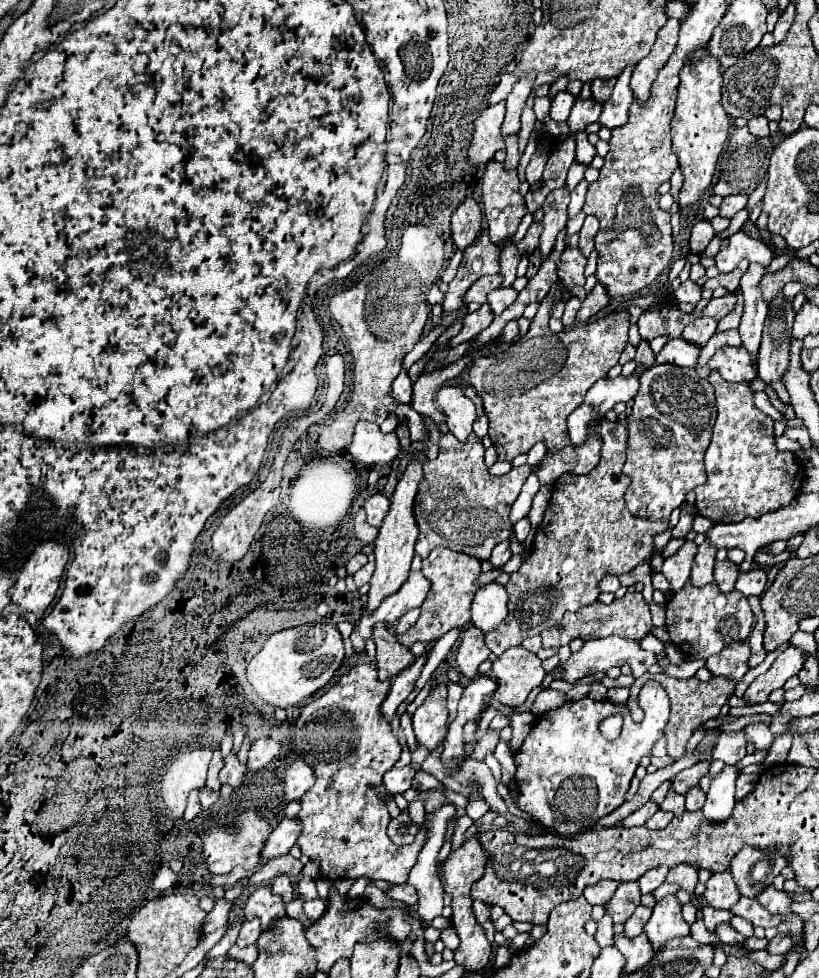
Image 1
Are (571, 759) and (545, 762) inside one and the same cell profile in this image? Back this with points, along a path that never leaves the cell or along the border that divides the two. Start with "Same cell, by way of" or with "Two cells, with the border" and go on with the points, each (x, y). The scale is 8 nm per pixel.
Same cell, by way of (558, 766)

